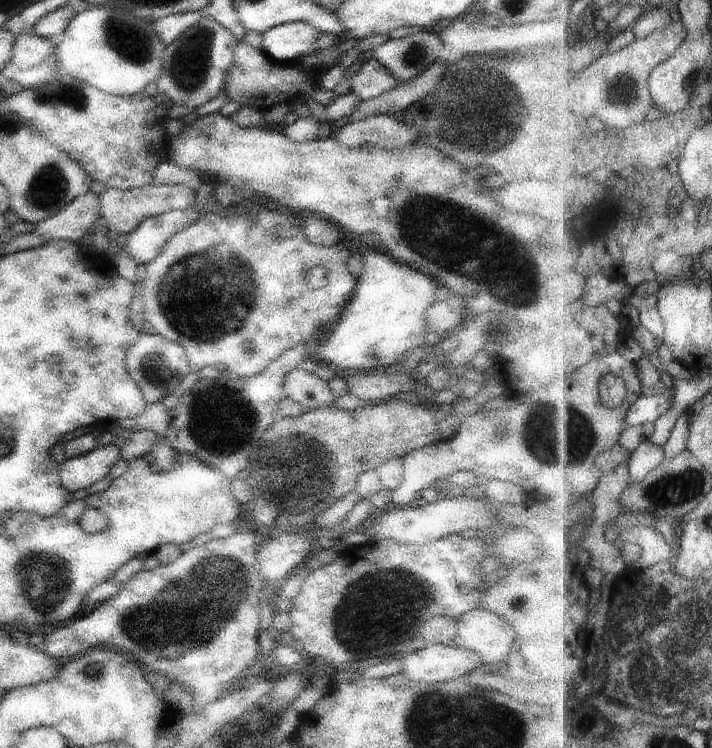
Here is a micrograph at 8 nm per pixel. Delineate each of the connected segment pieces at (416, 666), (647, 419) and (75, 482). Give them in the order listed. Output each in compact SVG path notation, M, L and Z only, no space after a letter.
M426 645L422 650L400 658L401 673L416 684L434 685L476 670L480 666L480 660L479 655L456 646Z
M666 394L656 396L642 396L631 408L626 420L627 427L636 427L645 423L656 423L667 411L673 408L675 396L668 398Z
M114 444L99 446L80 457L67 459L59 465L62 486L70 493L86 489L110 475L114 464L121 460L121 449Z

